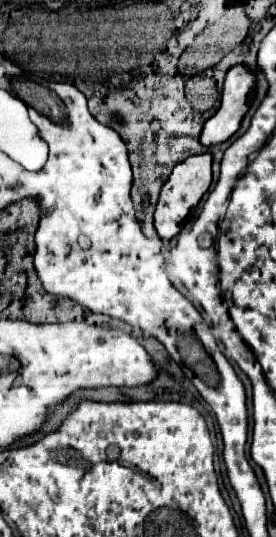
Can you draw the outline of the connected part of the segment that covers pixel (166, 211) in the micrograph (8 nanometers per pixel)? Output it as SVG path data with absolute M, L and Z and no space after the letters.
M211 154L189 156L187 160L183 160L173 168L169 180L161 190L161 196L155 208L155 228L163 240L171 240L175 234L179 234L191 208L199 204L199 200L209 190L209 186L211 186Z

